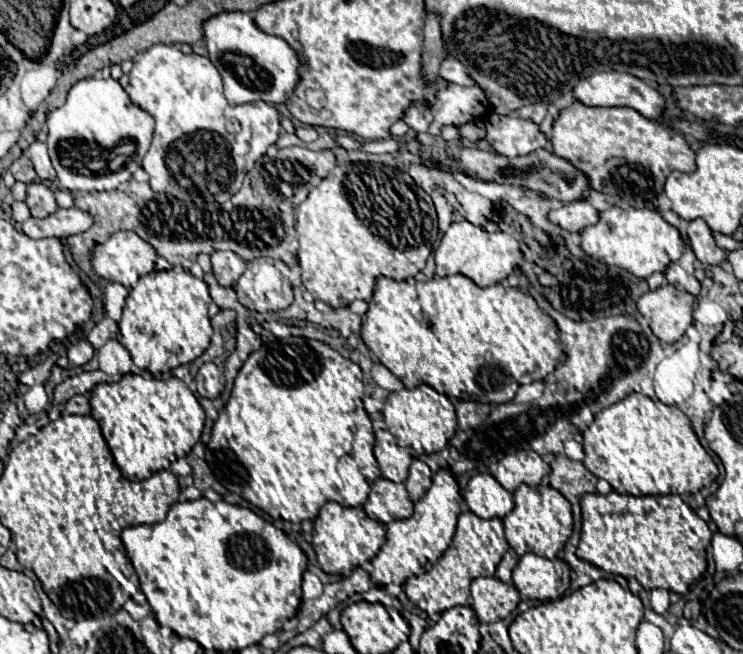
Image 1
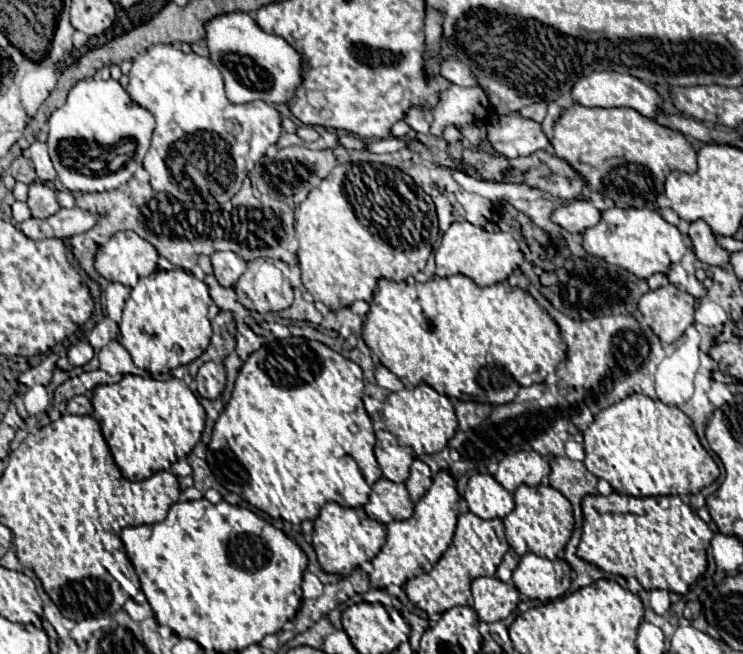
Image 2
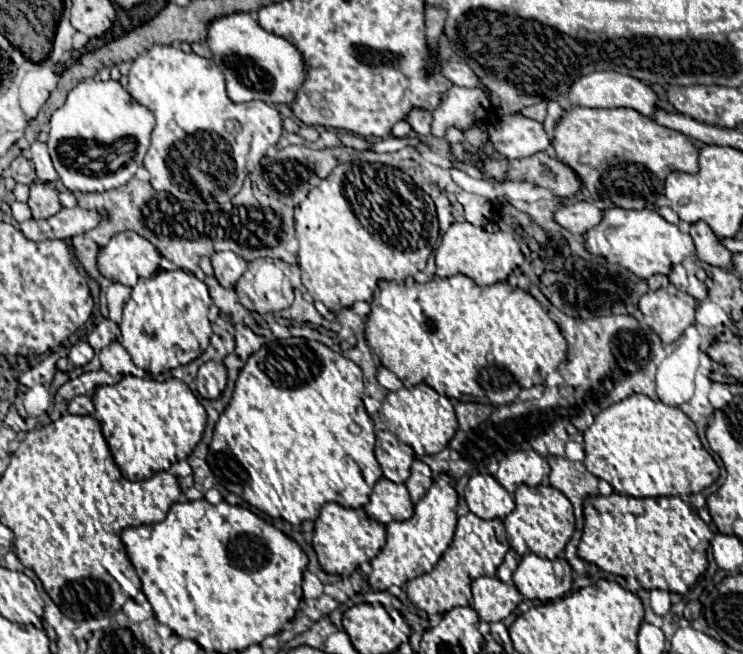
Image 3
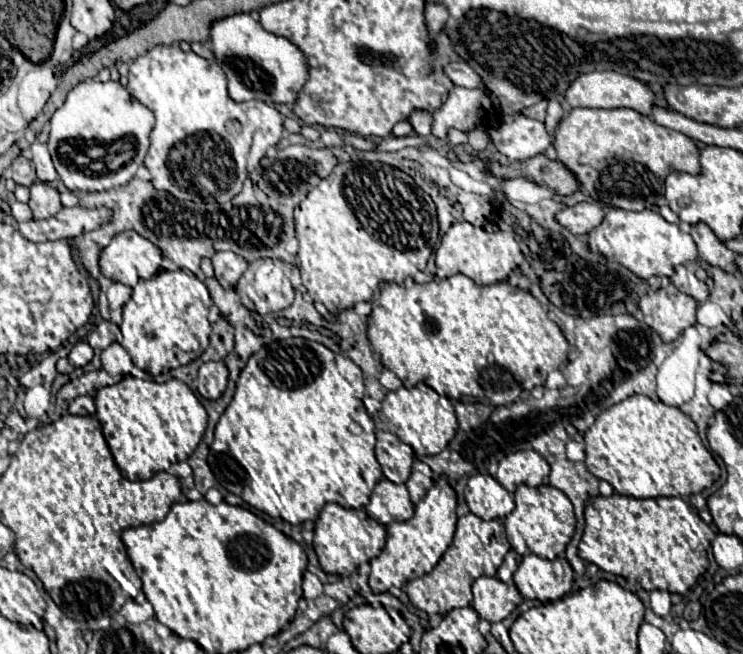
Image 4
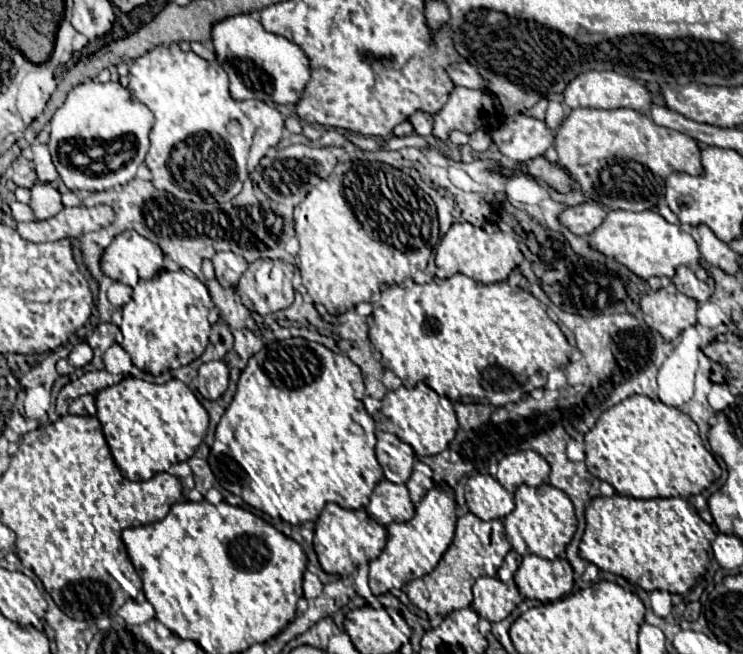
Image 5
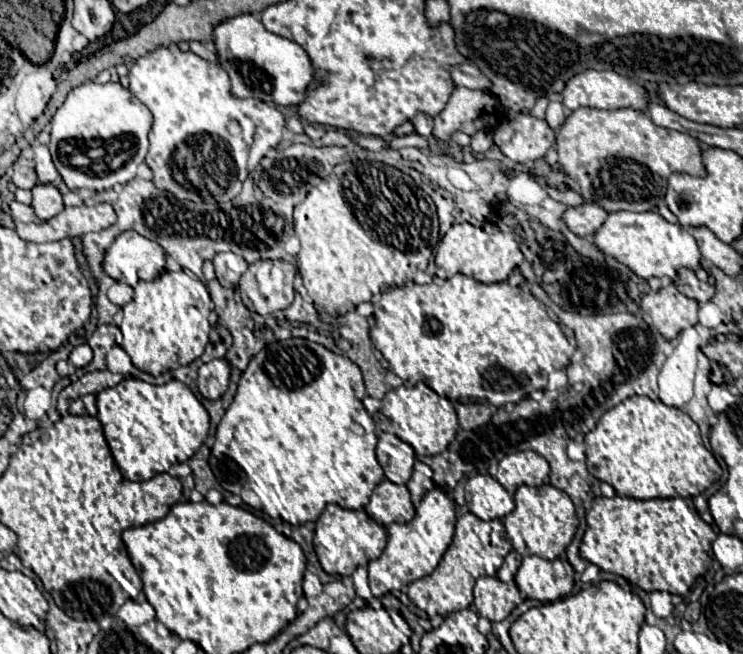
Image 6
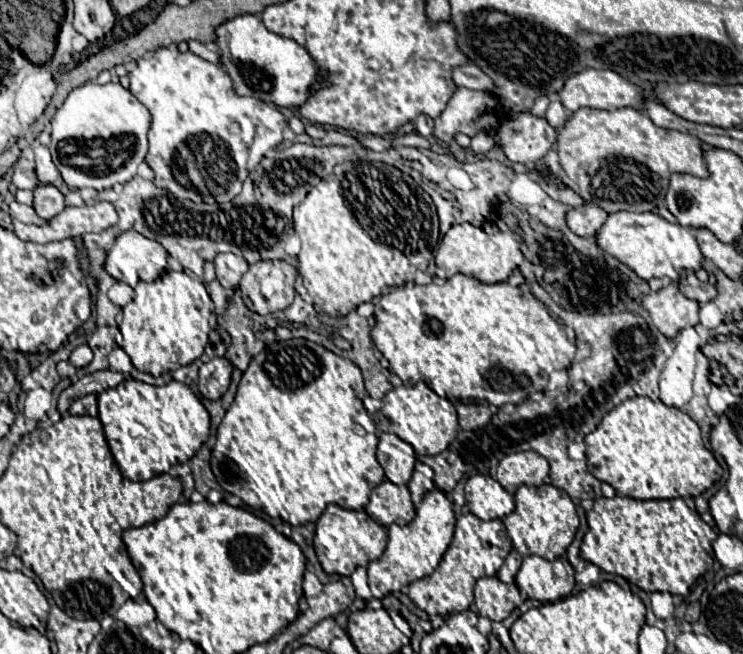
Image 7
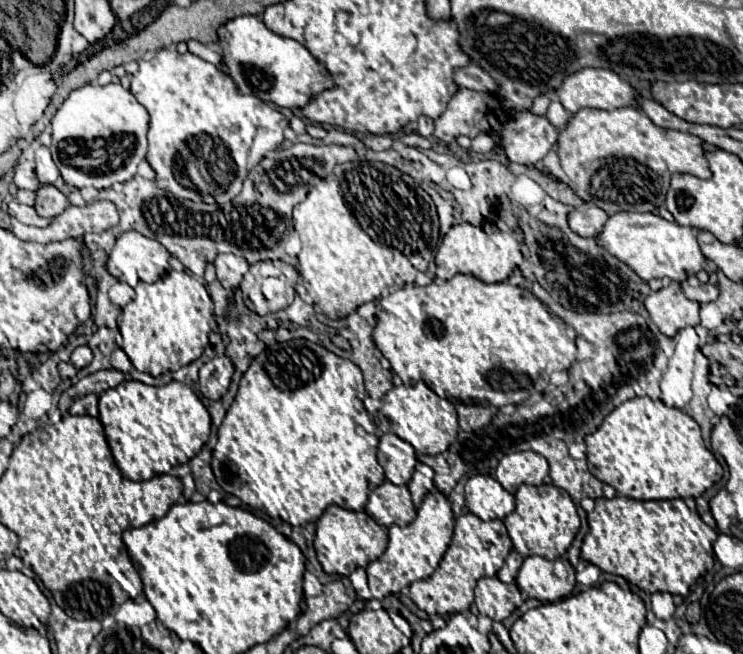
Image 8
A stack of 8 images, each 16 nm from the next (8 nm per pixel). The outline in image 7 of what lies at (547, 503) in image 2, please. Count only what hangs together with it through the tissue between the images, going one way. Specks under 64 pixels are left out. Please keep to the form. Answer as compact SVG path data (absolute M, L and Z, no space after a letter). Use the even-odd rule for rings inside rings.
M542 484L542 486L520 486L514 494L516 508L504 518L504 526L508 530L508 536L512 540L512 546L516 552L522 556L542 556L546 560L556 560L566 554L566 548L574 540L574 534L580 526L576 506L570 500L570 496L552 486L552 484Z

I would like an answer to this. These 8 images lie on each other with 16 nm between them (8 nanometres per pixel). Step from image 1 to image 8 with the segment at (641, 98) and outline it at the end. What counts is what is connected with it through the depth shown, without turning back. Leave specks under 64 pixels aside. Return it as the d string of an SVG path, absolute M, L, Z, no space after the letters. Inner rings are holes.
M582 68L578 72L572 72L572 76L566 76L562 80L562 86L556 88L554 92L560 100L560 104L576 114L580 108L602 108L602 110L616 110L622 106L636 106L636 90L618 78L616 72L612 70L602 70L602 68Z

